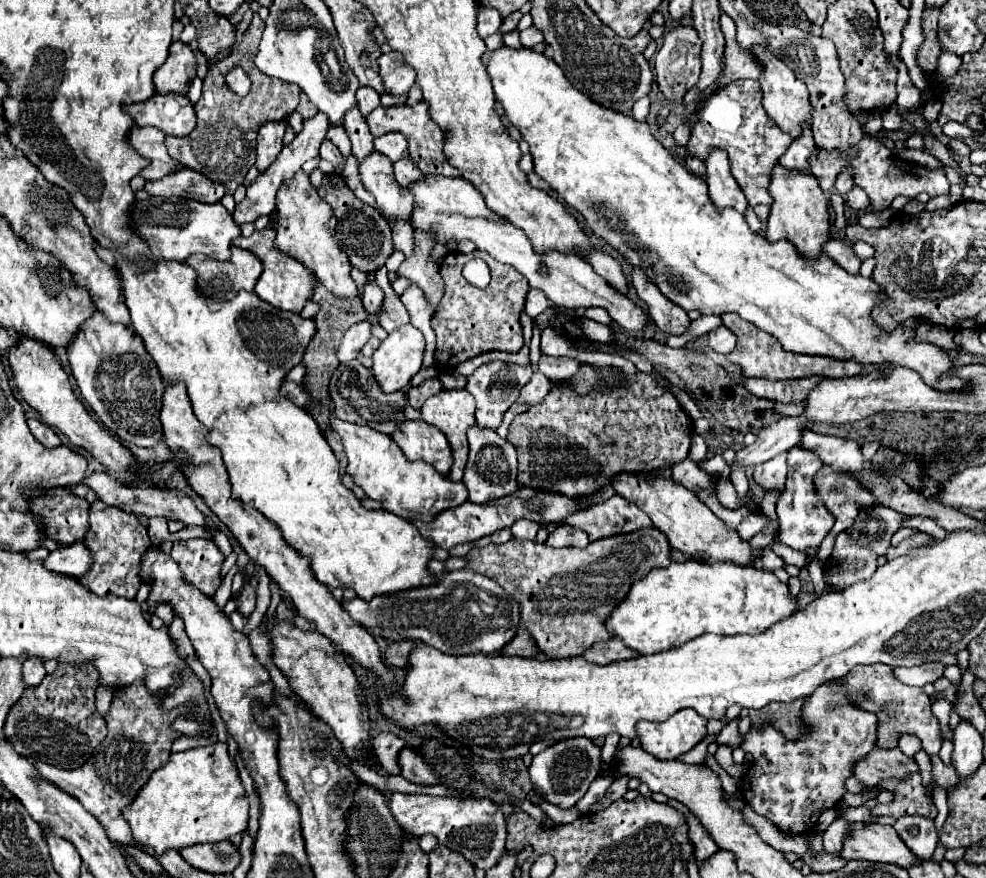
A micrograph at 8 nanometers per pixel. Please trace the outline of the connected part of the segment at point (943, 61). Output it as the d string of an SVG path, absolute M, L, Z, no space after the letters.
M942 52L942 54L940 54L940 60L938 60L938 76L942 76L942 78L954 76L954 74L958 72L960 64L962 64L962 60L960 60L956 54L952 54L952 52Z

